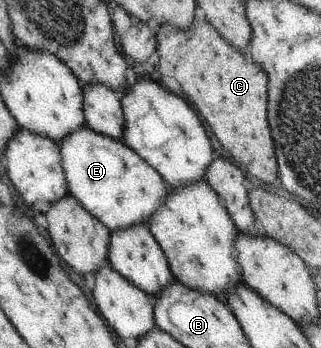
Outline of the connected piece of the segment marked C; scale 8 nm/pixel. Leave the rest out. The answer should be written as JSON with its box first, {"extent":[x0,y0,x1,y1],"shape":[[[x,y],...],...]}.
{"extent":[155,20,278,188],"shape":[[[193,20],[187,30],[161,24],[156,34],[155,51],[161,76],[173,78],[181,84],[181,92],[193,100],[191,106],[199,118],[207,122],[223,150],[229,150],[231,158],[235,160],[234,165],[245,168],[245,172],[255,176],[268,188],[275,186],[278,183],[275,180],[277,164],[265,120],[265,72],[261,72],[261,68],[257,68],[253,62],[247,62],[243,54],[221,40],[221,36],[206,20]]]}

